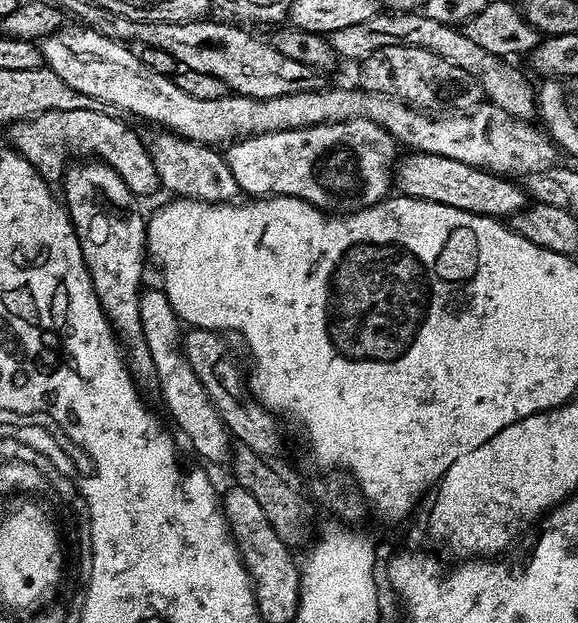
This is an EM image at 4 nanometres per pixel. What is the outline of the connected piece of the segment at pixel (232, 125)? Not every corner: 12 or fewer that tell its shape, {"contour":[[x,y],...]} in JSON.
{"contour":[[87,26],[39,41],[74,90],[195,144],[366,118],[501,175],[557,145],[487,102],[429,114],[359,86],[199,99]]}

